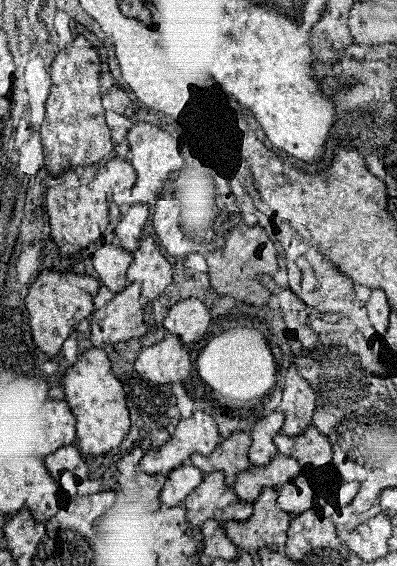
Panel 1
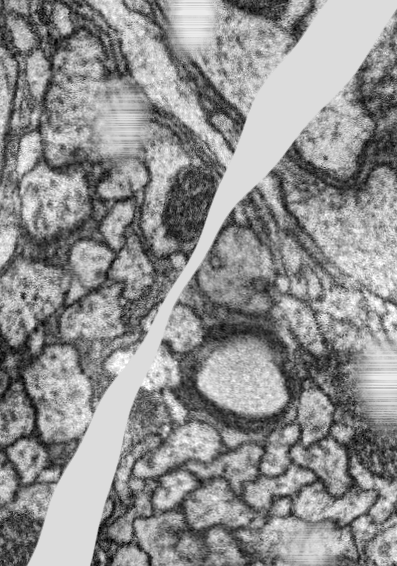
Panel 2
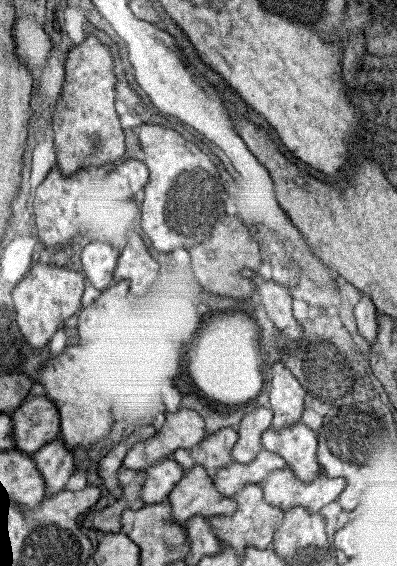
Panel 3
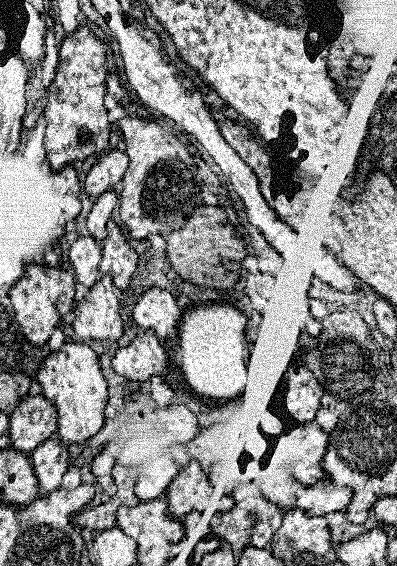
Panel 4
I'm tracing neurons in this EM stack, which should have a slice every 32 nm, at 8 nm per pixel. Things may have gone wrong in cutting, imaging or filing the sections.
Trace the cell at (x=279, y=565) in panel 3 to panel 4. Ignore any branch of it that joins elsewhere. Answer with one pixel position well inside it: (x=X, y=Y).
(x=259, y=565)

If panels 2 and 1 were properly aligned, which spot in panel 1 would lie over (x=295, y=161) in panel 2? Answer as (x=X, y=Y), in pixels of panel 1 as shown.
(x=266, y=146)

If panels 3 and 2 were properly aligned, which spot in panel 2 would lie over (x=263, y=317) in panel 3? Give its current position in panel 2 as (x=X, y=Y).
(x=285, y=333)

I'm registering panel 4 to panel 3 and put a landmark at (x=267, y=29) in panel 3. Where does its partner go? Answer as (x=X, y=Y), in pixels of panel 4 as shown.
(x=239, y=21)

